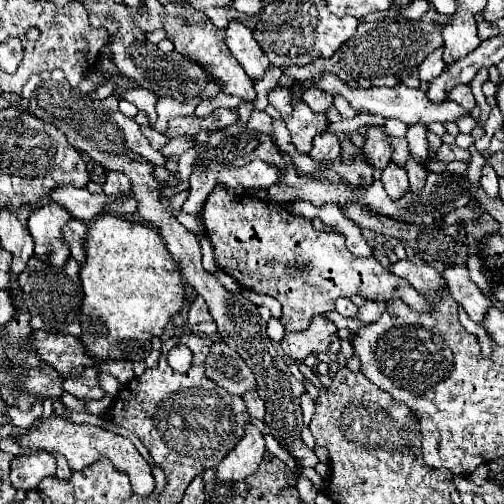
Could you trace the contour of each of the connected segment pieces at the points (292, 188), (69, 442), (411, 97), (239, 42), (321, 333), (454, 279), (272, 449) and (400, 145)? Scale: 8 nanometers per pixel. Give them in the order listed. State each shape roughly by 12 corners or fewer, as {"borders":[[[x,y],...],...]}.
{"borders":[[[289,155],[285,179],[267,189],[269,201],[305,199],[341,205],[353,191],[329,181],[299,177]],[[51,415],[17,437],[59,451],[73,471],[101,455],[129,475],[133,493],[155,489],[149,463],[109,429]],[[337,77],[305,85],[339,93],[355,111],[429,125],[469,115],[451,99],[433,103],[425,91],[399,83],[393,89],[349,89]],[[231,21],[227,47],[253,81],[263,79],[269,59],[241,21]],[[315,315],[307,331],[287,333],[281,347],[291,359],[327,353],[337,327]],[[465,265],[441,273],[451,297],[481,323],[491,303],[469,279]],[[265,435],[267,451],[273,457],[279,457],[289,465],[293,475],[299,473],[297,463],[285,449],[281,449],[279,441],[271,435]],[[387,137],[391,145],[391,161],[403,167],[411,157],[407,141]]]}

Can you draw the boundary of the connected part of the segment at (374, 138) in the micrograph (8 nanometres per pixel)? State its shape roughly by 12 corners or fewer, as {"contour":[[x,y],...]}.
{"contour":[[369,127],[361,157],[373,169],[389,165],[381,127]]}

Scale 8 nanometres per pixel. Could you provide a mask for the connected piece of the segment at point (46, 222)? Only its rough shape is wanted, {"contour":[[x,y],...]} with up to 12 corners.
{"contour":[[57,203],[31,211],[35,257],[61,267],[69,247],[61,227],[71,215]]}

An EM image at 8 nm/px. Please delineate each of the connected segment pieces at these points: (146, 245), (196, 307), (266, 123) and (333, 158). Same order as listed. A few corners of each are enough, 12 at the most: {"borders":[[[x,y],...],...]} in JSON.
{"borders":[[[111,213],[83,239],[81,343],[141,361],[185,303],[159,233]],[[203,299],[189,309],[189,325],[213,321]],[[254,111],[247,127],[271,135],[272,118]],[[321,133],[309,153],[313,161],[341,163],[337,135]]]}

